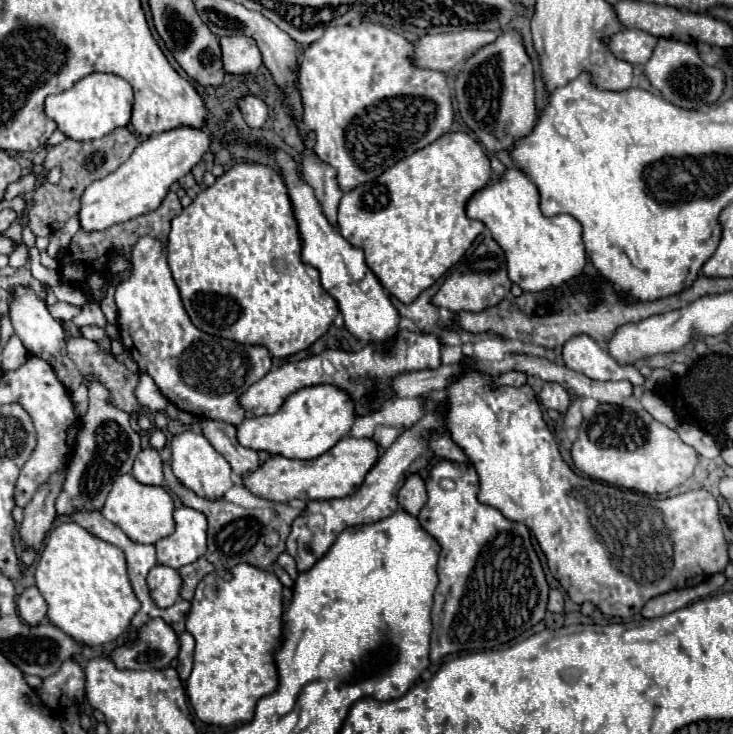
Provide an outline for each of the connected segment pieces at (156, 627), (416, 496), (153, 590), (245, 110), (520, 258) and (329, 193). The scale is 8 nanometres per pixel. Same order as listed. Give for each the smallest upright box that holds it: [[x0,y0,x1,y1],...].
[[110,618,178,670],[398,474,426,516],[146,564,182,608],[240,96,268,130],[466,168,586,292],[302,134,342,226]]

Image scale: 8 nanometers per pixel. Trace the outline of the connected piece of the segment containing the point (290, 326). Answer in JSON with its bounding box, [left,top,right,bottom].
[168,164,338,358]

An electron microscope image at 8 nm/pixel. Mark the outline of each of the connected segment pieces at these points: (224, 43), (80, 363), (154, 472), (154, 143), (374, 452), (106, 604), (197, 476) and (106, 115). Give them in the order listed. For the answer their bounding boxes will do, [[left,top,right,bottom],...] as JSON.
[[220,36,262,74],[66,336,142,414],[132,448,162,484],[80,126,210,232],[242,436,380,502],[36,522,140,646],[172,430,234,500],[46,72,132,140]]

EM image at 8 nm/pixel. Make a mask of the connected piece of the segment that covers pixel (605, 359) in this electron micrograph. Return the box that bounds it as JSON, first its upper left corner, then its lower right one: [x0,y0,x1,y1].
[564,336,644,386]

